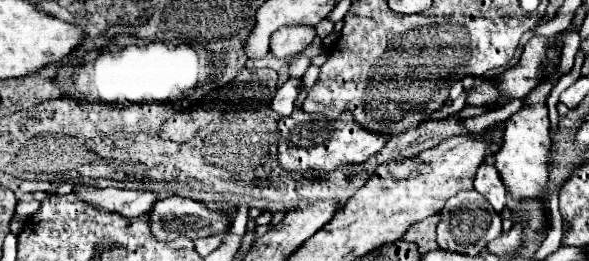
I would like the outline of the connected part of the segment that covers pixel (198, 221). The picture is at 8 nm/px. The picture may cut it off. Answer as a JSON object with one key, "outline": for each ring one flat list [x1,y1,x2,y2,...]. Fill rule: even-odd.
{"outline":[[170,196,170,198,158,200,148,216,150,216,150,228,154,232,154,238,158,238,158,240,174,240,180,236,188,236,192,240,206,238,206,236,226,232,228,226,232,224,232,216,226,216,218,210,212,210,198,200,180,198,180,196]]}

